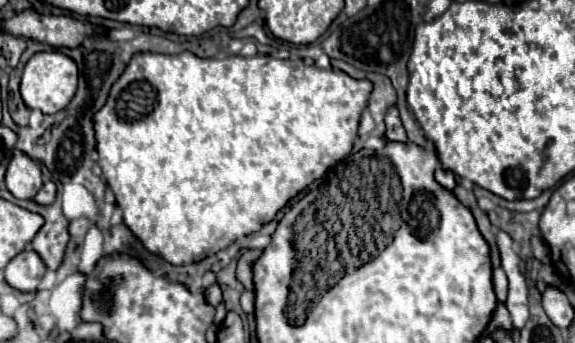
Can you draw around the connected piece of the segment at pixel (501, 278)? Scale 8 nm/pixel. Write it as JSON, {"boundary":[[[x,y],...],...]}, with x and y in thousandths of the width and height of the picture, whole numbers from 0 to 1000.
{"boundary":[[[873,778],[859,784],[859,808],[856,808],[856,819],[859,819],[859,848],[863,848],[866,878],[877,883],[877,878],[880,878],[880,854],[883,854],[883,813],[880,813],[880,796],[877,796]]]}

